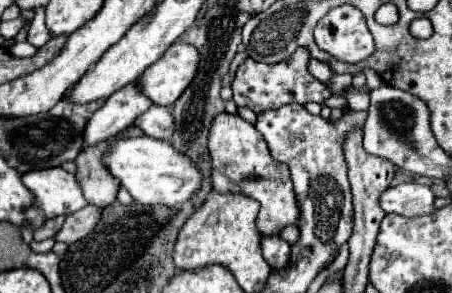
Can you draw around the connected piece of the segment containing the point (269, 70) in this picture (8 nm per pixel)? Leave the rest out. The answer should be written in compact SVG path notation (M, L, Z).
M306 47L296 49L290 55L290 59L280 61L276 65L266 65L266 63L258 63L254 59L246 59L238 67L236 79L232 81L234 103L238 107L248 107L254 113L264 113L268 109L278 109L280 105L286 105L286 103L306 105L310 101L316 101L316 103L324 105L324 101L330 99L332 93L330 93L326 83L312 77L312 73L308 71L308 61L310 61L310 51Z

